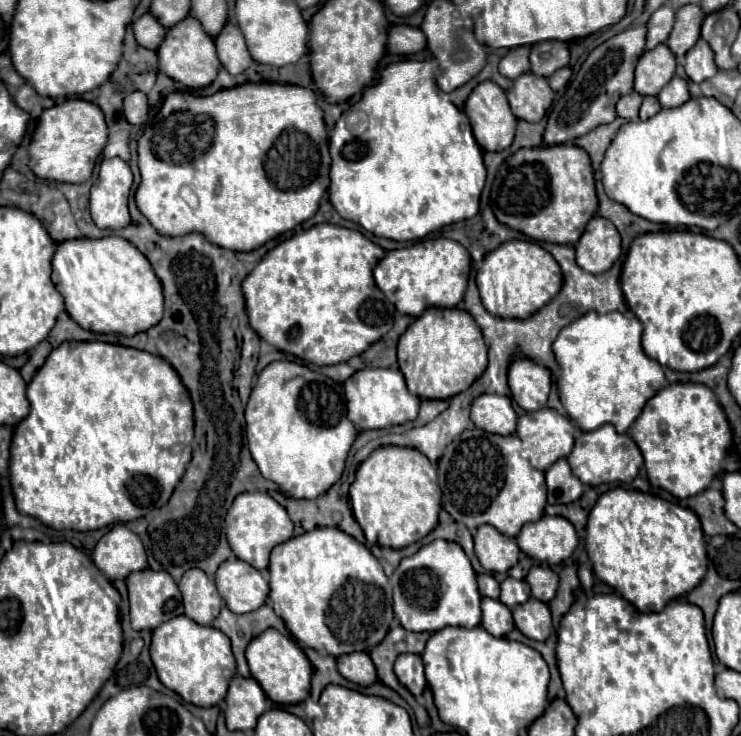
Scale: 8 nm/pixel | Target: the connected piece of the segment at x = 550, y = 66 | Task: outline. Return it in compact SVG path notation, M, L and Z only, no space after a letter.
M557 40L531 46L531 72L549 78L555 70L569 64L569 46Z

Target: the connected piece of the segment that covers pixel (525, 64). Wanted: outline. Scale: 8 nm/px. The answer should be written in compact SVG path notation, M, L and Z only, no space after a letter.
M511 48L499 62L499 72L511 80L529 70L529 48Z

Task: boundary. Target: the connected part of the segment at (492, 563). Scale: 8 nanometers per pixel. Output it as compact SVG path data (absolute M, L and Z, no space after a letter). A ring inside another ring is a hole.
M483 524L475 534L475 554L489 572L507 572L517 564L519 546L513 538L503 536L497 528Z

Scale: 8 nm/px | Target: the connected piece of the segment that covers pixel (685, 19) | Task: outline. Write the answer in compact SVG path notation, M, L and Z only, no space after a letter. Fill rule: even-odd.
M687 4L675 14L675 28L667 40L667 46L677 58L683 58L701 36L701 22L705 14L699 6Z

